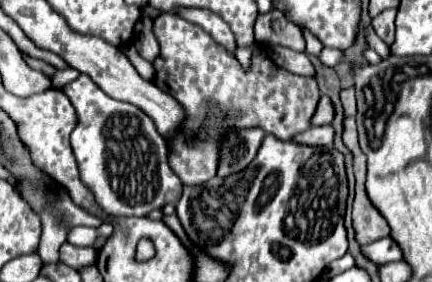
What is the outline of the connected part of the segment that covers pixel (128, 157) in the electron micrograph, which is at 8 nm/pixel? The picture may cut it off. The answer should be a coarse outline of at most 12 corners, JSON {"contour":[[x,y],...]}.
{"contour":[[81,74],[81,180],[109,216],[177,204],[167,140]]}

